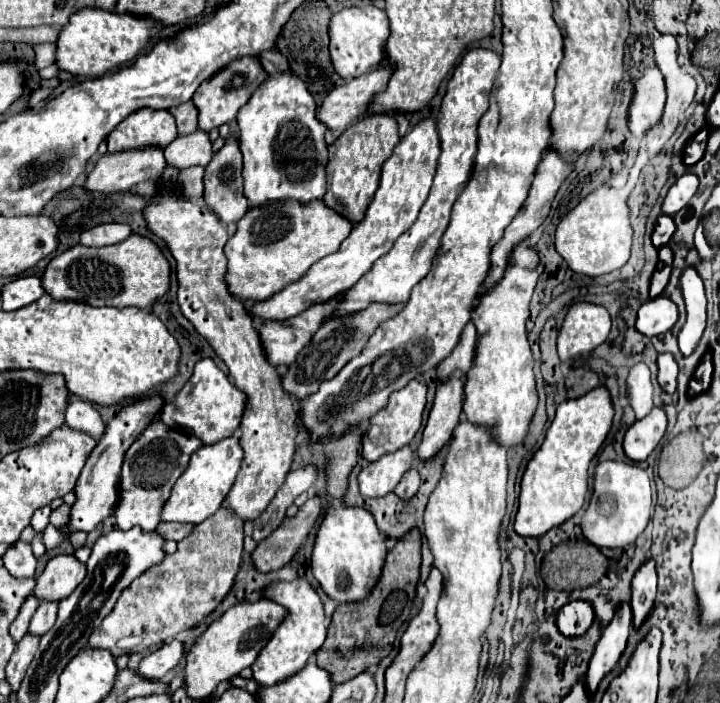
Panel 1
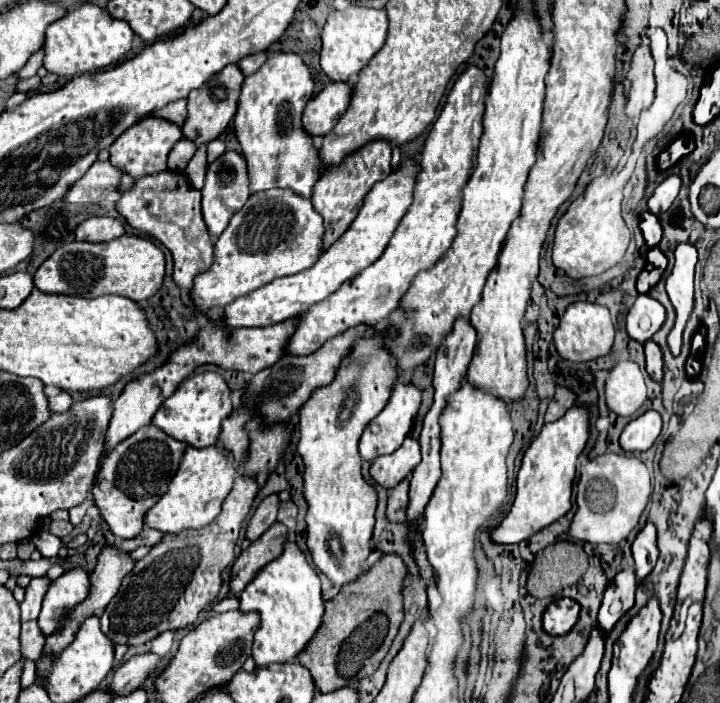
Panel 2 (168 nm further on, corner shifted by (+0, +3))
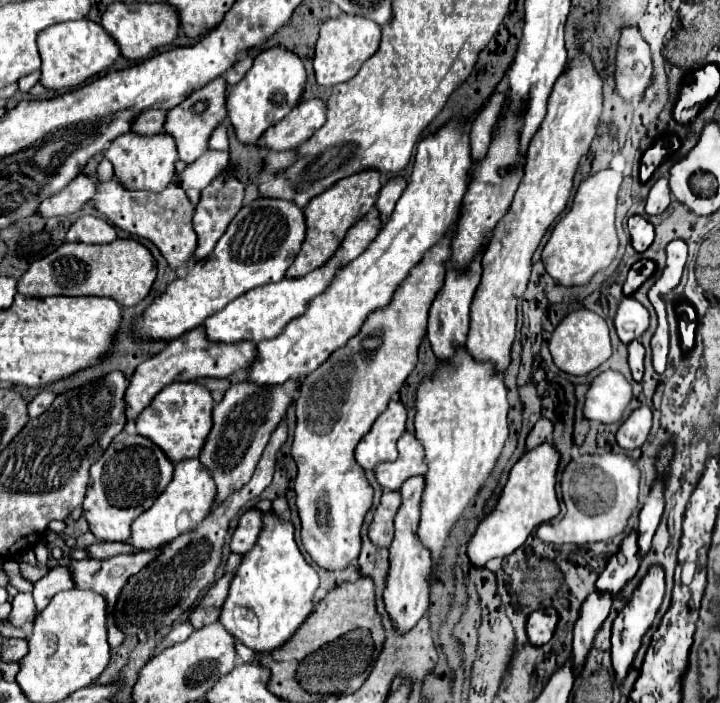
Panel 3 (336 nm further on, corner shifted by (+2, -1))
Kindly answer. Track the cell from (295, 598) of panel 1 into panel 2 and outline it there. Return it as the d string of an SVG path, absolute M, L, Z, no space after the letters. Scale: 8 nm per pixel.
M287 540L283 554L265 564L245 586L245 590L239 594L239 610L253 610L261 616L261 624L253 640L253 658L257 666L289 662L307 646L307 642L319 630L323 618L321 580L295 540Z

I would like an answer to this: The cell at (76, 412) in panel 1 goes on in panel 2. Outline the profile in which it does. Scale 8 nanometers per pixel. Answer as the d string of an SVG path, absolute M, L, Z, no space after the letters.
M47 388L47 400L49 400L49 410L51 412L65 412L73 404L73 398L65 390L51 390Z

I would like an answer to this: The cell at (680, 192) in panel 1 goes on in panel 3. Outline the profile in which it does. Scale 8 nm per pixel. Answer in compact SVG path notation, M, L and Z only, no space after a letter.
M659 178L659 180L657 180L657 182L653 184L653 188L651 188L649 196L647 196L645 212L647 212L649 216L661 214L661 212L665 212L665 210L667 210L669 202L671 202L671 190L669 190L669 180L667 180L667 178Z

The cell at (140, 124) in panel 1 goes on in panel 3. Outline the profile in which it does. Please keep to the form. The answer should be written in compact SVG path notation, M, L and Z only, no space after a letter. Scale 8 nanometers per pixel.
M127 132L111 142L111 146L105 150L105 158L113 164L115 178L127 190L161 192L175 178L175 166L173 166L177 160L175 140L163 132L155 136L141 136L137 132Z

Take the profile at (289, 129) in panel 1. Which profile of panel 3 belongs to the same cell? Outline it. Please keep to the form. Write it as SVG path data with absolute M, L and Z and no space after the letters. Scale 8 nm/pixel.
M281 46L263 50L255 58L247 76L239 84L231 86L227 94L227 116L235 128L237 140L259 148L259 138L265 134L265 130L281 122L299 104L305 80L305 66L297 54Z

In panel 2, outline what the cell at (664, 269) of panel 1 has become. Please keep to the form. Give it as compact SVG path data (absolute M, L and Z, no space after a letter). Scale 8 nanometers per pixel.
M647 263L645 265L645 270L639 274L639 278L637 278L637 292L639 294L647 294L657 282L659 282L659 278L661 278L661 270L657 270L652 264Z

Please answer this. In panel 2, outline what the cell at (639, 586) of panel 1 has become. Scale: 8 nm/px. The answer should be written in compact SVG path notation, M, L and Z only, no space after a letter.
M647 522L633 542L633 558L635 558L635 572L637 578L643 580L655 566L659 552L657 552L657 530L653 522Z

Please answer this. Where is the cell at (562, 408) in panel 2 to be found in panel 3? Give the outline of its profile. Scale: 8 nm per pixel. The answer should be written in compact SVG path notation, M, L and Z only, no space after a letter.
M541 418L541 420L533 426L533 430L529 432L529 436L527 436L527 450L535 448L535 444L541 444L541 442L547 440L551 434L553 434L553 420Z

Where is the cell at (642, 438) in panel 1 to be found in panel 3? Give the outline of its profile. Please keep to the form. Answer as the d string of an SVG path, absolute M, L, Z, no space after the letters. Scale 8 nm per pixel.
M647 406L637 408L617 430L617 444L625 450L641 448L651 432L653 426L653 414Z

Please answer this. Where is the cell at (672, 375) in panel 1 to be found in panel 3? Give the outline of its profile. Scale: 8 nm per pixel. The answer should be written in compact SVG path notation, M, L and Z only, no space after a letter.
M633 340L629 344L629 366L631 366L635 382L641 382L641 378L643 378L643 372L645 372L643 362L645 362L645 348L639 340Z

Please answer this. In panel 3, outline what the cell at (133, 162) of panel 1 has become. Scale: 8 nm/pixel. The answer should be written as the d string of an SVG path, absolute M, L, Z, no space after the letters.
M79 174L71 184L67 184L67 188L63 188L63 192L43 200L43 204L39 206L39 214L41 216L67 216L67 214L73 214L73 212L81 210L83 204L93 200L95 188L97 188L95 176Z

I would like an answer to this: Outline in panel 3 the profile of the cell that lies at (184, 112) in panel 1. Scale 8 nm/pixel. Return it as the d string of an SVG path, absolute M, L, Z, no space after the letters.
M151 110L151 112L143 112L137 116L137 120L133 122L131 130L137 134L159 134L165 128L165 118L167 118L167 110Z

